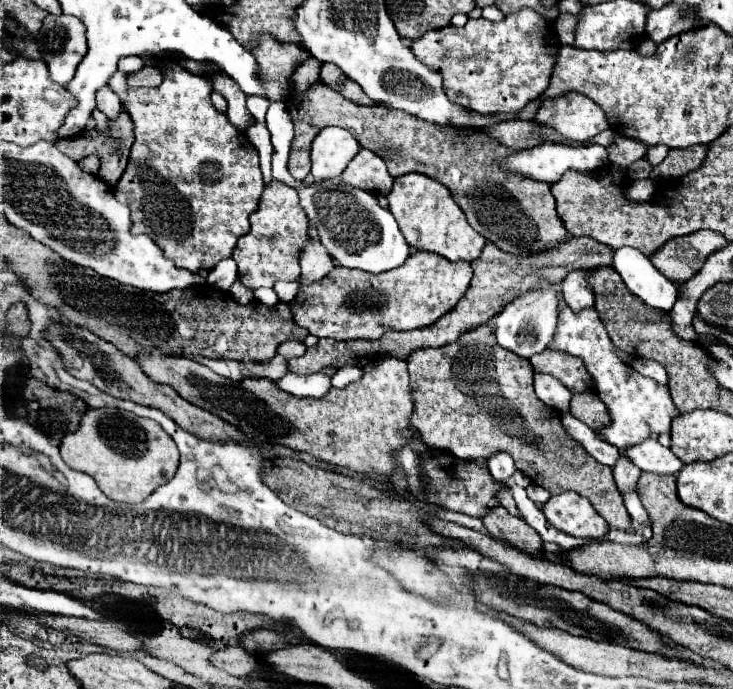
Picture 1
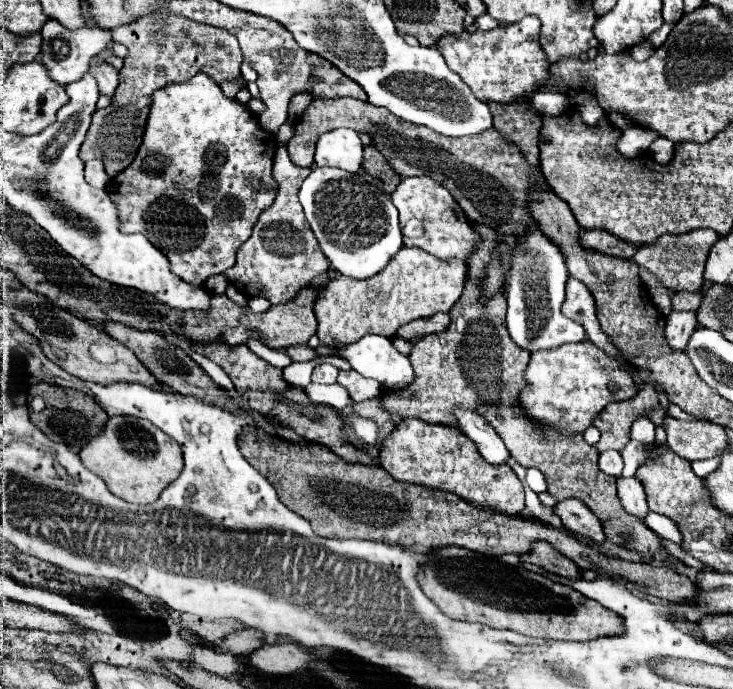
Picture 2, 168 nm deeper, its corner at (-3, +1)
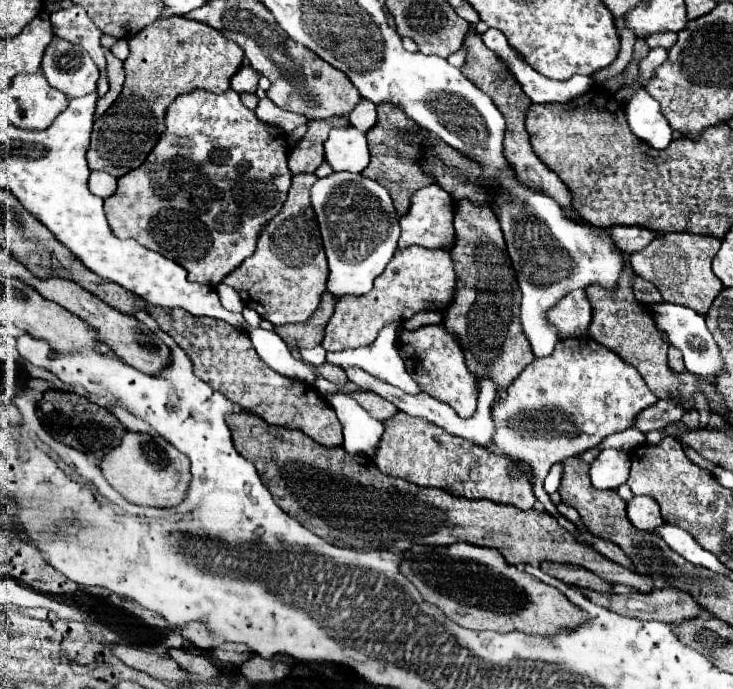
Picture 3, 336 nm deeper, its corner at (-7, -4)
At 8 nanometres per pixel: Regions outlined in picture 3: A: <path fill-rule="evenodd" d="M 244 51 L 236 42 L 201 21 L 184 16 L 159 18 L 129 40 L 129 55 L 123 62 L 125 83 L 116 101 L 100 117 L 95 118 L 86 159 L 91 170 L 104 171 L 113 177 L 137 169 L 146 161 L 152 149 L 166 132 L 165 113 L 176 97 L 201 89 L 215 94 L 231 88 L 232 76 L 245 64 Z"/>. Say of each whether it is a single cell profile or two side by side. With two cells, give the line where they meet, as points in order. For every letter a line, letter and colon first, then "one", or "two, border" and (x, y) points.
A: one

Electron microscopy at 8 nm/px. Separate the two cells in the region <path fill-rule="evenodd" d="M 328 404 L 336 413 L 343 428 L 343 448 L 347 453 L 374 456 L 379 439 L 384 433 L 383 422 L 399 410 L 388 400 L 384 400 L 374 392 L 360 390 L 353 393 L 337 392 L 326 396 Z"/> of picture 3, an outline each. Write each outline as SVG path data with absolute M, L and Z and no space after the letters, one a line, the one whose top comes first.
M360 390L349 393L350 397L356 400L358 405L368 412L368 415L373 419L384 422L397 413L399 410L396 405L393 405L388 400L384 400L380 395L374 392Z
M337 392L326 396L343 428L343 448L347 453L374 456L384 433L383 422L373 419L350 394Z

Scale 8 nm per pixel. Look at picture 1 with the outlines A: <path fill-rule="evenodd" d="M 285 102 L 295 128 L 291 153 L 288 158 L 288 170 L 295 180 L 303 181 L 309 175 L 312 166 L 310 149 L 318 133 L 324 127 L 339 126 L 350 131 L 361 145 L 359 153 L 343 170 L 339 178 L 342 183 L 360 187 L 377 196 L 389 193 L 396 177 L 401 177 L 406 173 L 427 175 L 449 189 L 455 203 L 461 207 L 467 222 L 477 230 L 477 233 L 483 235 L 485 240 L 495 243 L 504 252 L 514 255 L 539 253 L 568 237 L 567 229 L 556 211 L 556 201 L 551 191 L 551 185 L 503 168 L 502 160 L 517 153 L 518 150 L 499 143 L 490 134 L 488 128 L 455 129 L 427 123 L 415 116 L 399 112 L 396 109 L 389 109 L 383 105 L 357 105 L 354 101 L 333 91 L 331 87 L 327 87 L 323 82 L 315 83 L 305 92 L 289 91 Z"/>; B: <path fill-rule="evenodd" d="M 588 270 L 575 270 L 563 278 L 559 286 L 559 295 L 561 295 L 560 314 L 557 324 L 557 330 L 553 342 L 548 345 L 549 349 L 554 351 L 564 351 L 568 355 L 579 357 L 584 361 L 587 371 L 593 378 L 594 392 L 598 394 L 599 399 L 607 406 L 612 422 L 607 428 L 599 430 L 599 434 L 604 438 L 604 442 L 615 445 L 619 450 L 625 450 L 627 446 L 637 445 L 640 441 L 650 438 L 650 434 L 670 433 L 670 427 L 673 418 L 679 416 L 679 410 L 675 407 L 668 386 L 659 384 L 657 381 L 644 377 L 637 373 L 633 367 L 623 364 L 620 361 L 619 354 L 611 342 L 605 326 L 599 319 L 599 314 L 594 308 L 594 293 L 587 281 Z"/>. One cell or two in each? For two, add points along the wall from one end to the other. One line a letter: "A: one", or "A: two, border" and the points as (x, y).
A: two, border (361, 147), (365, 146), (372, 150), (385, 163), (387, 172), (393, 178)
B: two, border (562, 304), (567, 305), (575, 312), (583, 308), (593, 307)

